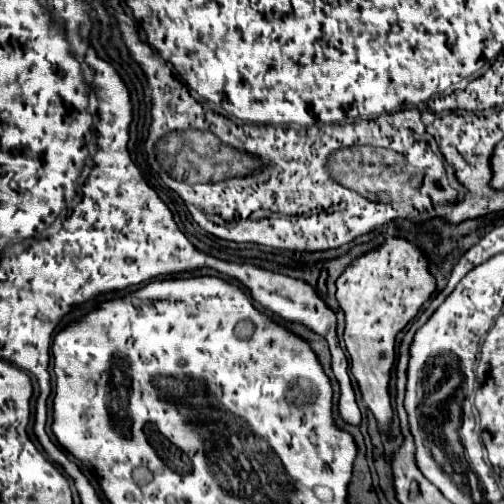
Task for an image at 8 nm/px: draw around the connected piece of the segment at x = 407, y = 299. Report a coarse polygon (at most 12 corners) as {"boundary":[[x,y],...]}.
{"boundary":[[405,236],[337,278],[351,372],[379,432],[395,340],[437,290]]}

